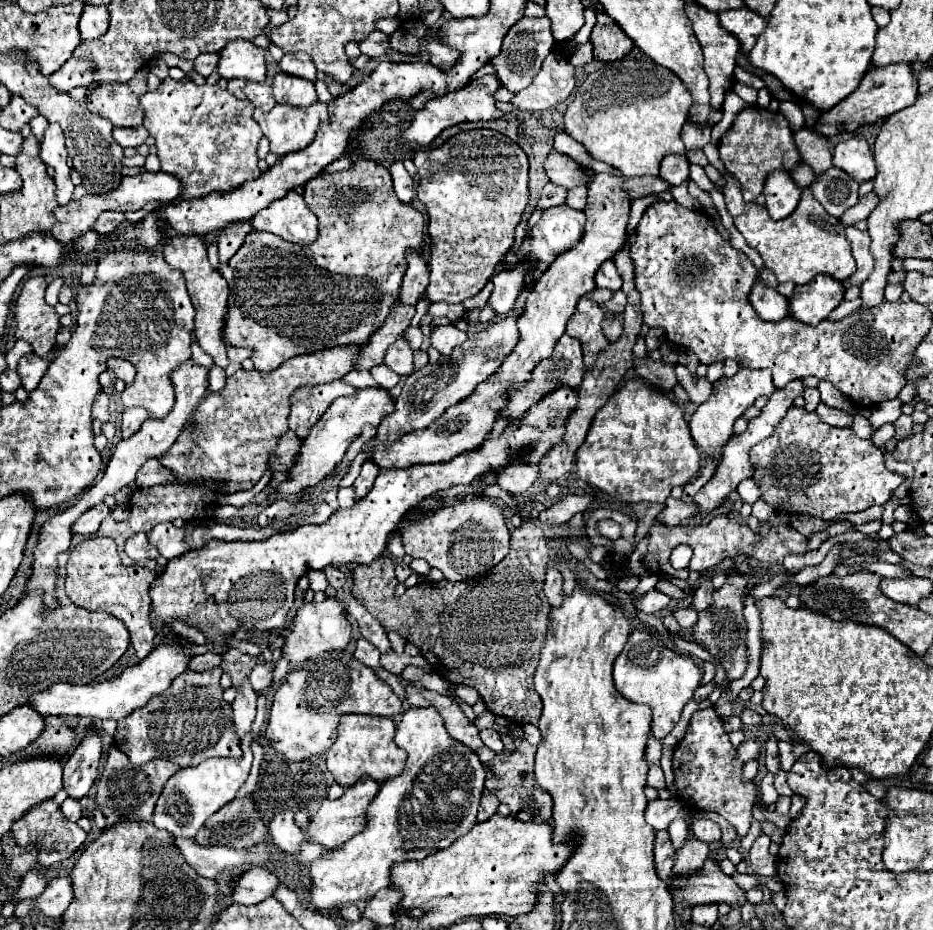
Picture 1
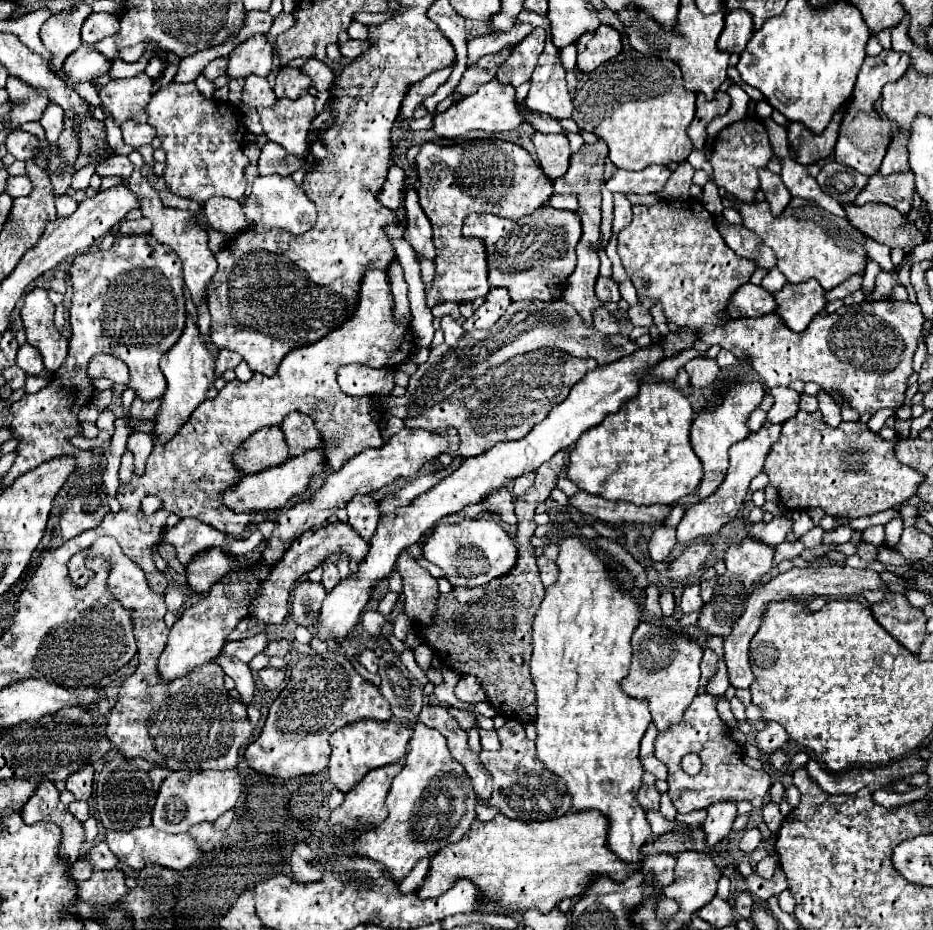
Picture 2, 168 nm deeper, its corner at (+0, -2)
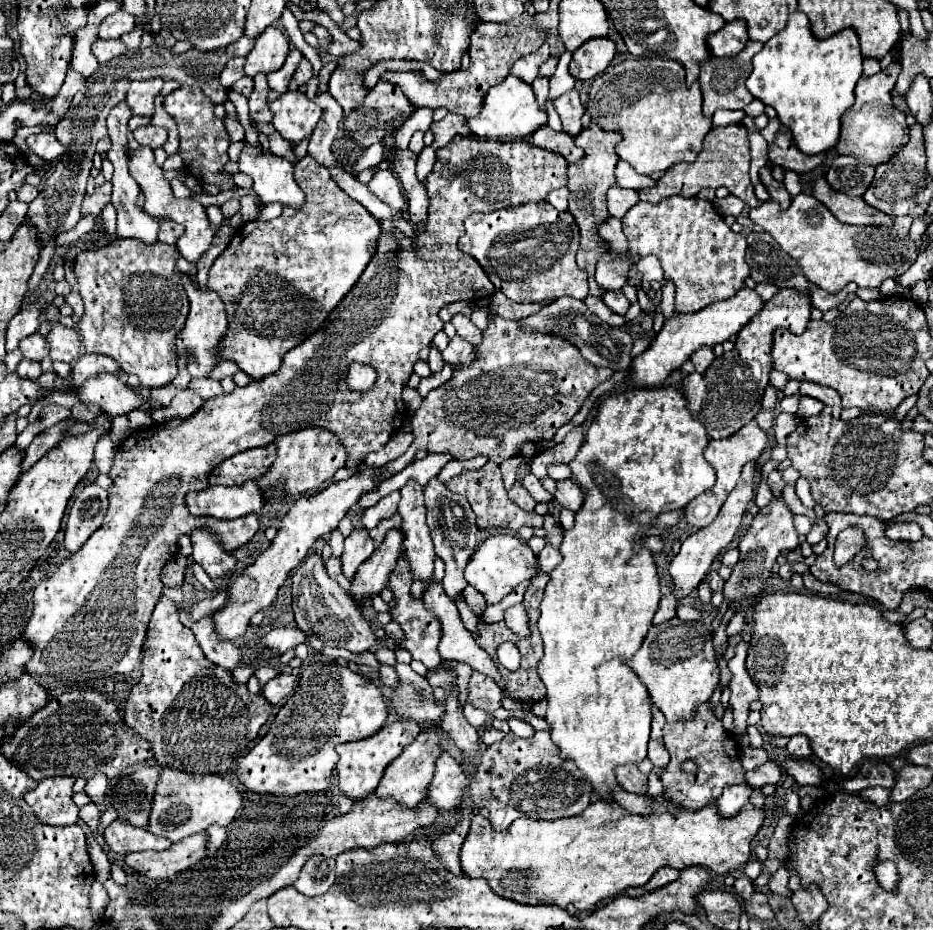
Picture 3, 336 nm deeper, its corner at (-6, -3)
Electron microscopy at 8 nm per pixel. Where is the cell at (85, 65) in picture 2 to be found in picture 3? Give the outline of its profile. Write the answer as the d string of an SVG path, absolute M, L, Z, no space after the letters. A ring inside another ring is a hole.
M97 39L91 45L91 49L93 49L93 55L97 57L99 65L103 65L103 63L111 61L113 57L119 57L119 55L123 55L127 51L121 41L103 41L103 39Z

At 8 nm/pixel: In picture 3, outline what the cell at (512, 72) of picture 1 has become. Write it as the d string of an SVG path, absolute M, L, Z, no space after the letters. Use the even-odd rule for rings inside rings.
M543 43L541 49L537 49L535 53L521 57L513 67L511 67L511 75L519 77L525 83L533 83L537 77L537 69L549 59L549 43Z

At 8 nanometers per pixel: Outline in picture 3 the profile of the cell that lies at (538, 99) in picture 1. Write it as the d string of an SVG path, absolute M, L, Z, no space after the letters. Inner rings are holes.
M575 87L571 91L555 97L553 107L559 113L559 117L563 121L563 129L569 135L575 137L577 133L581 133L581 117L585 113L585 109L581 105L581 97L579 97L579 91Z

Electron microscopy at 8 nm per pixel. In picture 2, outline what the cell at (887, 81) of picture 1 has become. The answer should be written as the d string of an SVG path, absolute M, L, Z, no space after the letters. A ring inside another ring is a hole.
M839 110L831 124L825 128L823 134L813 134L809 132L803 124L789 124L787 128L787 138L789 138L789 144L795 152L795 160L803 166L807 164L813 164L813 162L819 162L823 158L827 158L833 148L835 148L835 140L839 136L839 124L841 124L841 118L843 118L843 112L845 110Z

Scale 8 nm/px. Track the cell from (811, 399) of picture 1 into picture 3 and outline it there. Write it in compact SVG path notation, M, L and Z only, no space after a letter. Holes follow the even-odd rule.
M801 397L797 415L799 415L801 419L807 419L807 417L811 417L811 415L815 415L815 413L821 413L823 407L825 407L825 405L823 405L821 401L813 399L813 397Z

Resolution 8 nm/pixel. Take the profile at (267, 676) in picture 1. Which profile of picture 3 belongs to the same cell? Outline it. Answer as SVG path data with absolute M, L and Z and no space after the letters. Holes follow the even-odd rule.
M277 675L275 679L271 679L265 689L263 689L263 695L269 703L279 703L283 697L287 697L291 691L293 691L293 683L295 683L295 677L293 675Z

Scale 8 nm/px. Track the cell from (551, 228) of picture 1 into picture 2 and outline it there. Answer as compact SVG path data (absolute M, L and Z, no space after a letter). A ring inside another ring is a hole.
M541 206L533 214L521 220L507 220L495 214L469 214L463 224L465 238L479 238L487 250L487 268L489 268L489 284L491 288L505 288L511 300L555 300L553 290L549 284L557 284L563 288L567 278L573 274L575 268L575 246L581 238L581 220L575 212L569 210L555 210L551 206Z

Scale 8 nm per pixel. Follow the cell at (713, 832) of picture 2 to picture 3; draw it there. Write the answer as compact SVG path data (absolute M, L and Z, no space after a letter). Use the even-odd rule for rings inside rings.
M729 785L727 789L723 789L723 795L715 801L719 815L723 819L735 817L747 805L751 793L753 793L753 789L749 789L747 785Z

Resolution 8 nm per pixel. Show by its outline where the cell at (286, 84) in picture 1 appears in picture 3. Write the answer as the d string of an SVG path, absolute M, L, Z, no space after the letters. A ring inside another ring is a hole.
M303 57L303 61L299 63L299 67L297 67L297 71L295 71L295 75L293 75L291 83L289 83L289 89L291 89L291 91L301 89L311 77L313 77L313 67L311 67L311 63Z

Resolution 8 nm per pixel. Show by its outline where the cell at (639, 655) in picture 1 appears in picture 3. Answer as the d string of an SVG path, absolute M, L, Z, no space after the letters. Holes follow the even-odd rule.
M679 617L653 625L629 665L649 689L653 705L661 709L667 723L689 721L697 707L711 699L719 681L719 667L709 629L701 621L681 621Z

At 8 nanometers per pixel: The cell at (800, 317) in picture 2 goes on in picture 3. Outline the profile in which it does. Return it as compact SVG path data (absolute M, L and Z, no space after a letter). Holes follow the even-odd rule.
M779 289L779 293L775 293L761 309L759 315L753 317L753 321L749 321L741 333L737 335L737 341L735 341L735 349L731 353L725 353L721 359L717 357L713 361L713 365L709 365L709 369L701 375L701 373L691 373L683 379L683 393L685 393L685 399L689 401L689 407L691 411L703 421L705 429L707 429L707 435L711 439L719 439L719 437L729 437L731 433L735 433L739 427L743 427L747 421L755 419L755 415L759 413L761 405L759 401L763 399L763 391L765 387L769 385L769 373L771 373L771 333L779 327L795 333L795 335L801 335L805 329L807 329L807 323L809 323L809 317L811 317L811 299L809 299L809 293L805 291L797 291L797 289Z

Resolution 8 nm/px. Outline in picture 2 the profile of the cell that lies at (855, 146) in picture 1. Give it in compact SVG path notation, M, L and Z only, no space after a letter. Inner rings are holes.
M885 50L879 56L865 58L865 62L861 66L861 72L857 76L855 92L853 92L849 104L845 106L845 116L843 116L841 132L839 132L837 146L835 146L835 160L837 162L841 162L845 166L851 166L857 172L863 172L867 176L871 176L873 172L879 170L881 160L883 160L883 156L889 148L889 140L893 140L893 124L889 124L889 120L885 120L877 114L875 102L881 98L881 88L887 82L899 80L905 74L905 70L909 68L909 64L911 64L911 60L909 60L907 54L893 52L893 50ZM859 126L863 130L859 130Z

